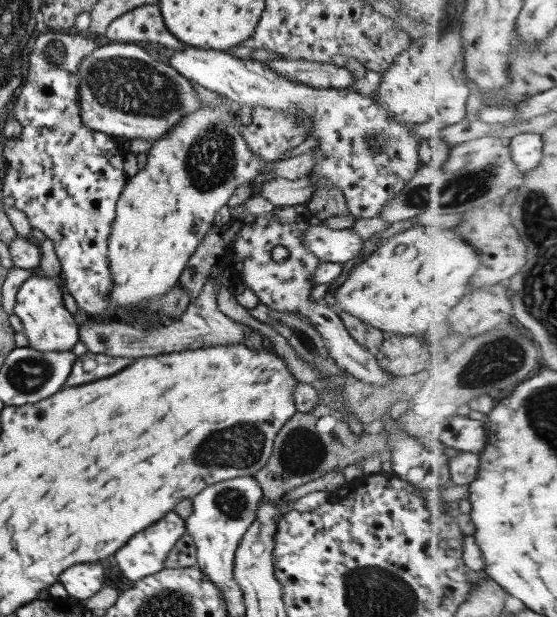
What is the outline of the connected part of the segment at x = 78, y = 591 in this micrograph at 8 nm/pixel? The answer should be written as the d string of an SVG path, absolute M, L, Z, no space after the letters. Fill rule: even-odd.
M96 561L73 564L62 572L62 576L58 576L57 582L62 584L68 597L84 600L108 584L103 573L104 567L104 562Z

